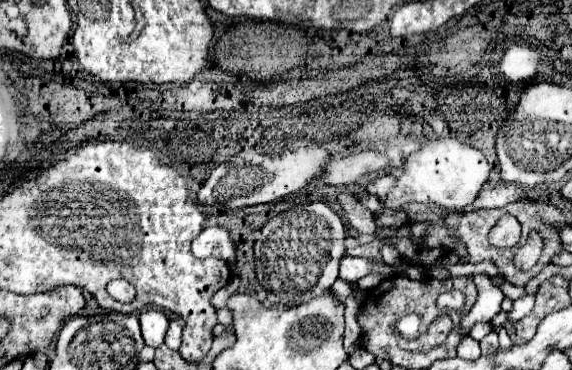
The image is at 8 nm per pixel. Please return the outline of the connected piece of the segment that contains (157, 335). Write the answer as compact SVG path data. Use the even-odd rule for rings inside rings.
M143 309L139 313L139 321L141 321L145 345L149 345L153 349L163 345L163 339L165 339L165 333L167 333L169 327L167 315L159 309Z

